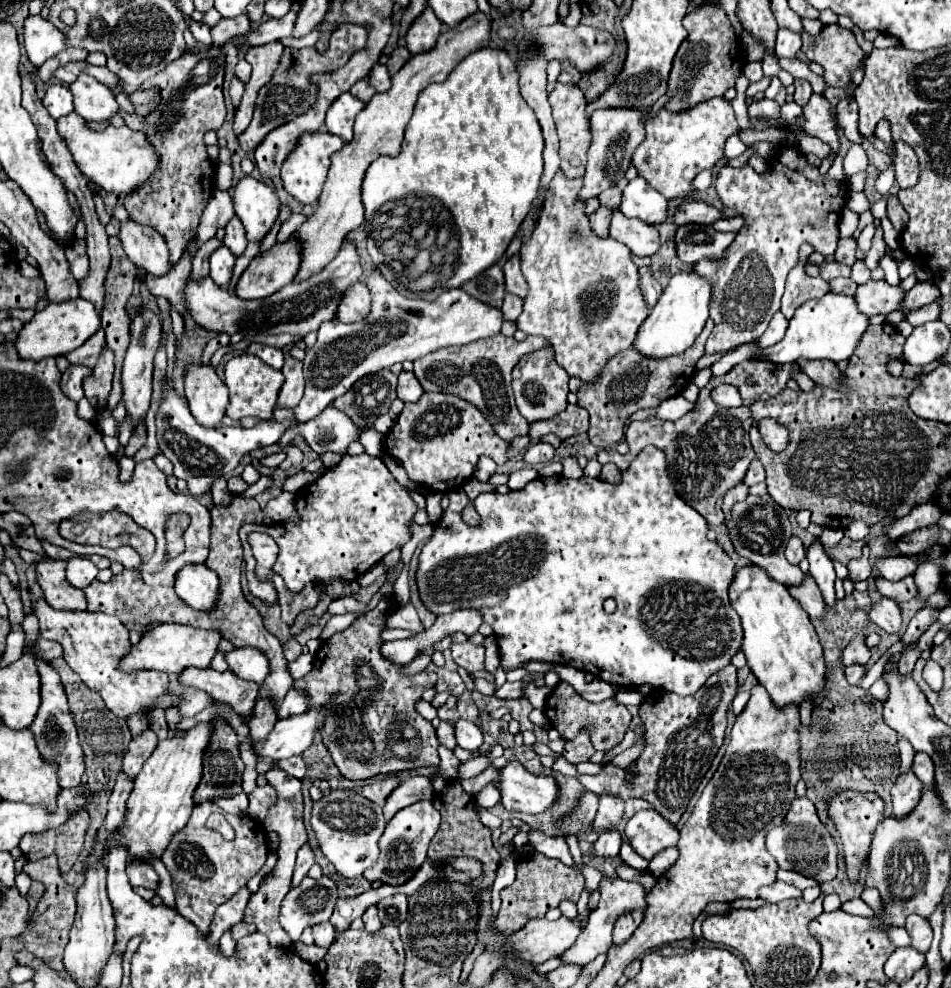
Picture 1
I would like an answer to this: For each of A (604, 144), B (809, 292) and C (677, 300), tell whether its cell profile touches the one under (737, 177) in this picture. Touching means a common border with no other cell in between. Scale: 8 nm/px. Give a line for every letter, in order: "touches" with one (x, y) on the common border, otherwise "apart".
A: apart
B: touches (785, 285)
C: touches (710, 288)

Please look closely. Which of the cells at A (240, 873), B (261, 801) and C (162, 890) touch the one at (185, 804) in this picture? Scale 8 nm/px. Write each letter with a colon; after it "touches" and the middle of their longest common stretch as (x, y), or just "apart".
A: touches (178, 830)
B: apart
C: touches (154, 855)

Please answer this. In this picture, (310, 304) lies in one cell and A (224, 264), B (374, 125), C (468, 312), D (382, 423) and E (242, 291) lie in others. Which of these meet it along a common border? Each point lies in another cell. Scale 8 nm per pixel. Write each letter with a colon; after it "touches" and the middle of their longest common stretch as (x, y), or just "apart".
A: touches (215, 283)
B: touches (324, 266)
C: touches (323, 323)
D: apart
E: touches (262, 297)

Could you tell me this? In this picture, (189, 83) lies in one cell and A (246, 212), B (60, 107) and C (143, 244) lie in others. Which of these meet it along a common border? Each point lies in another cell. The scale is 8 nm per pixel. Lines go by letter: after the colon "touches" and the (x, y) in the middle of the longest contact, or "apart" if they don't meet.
A: apart
B: apart
C: touches (158, 233)

